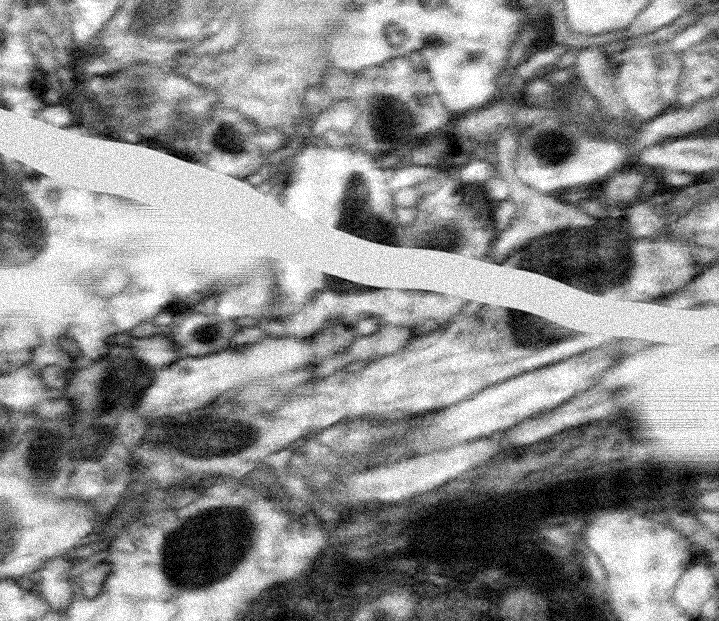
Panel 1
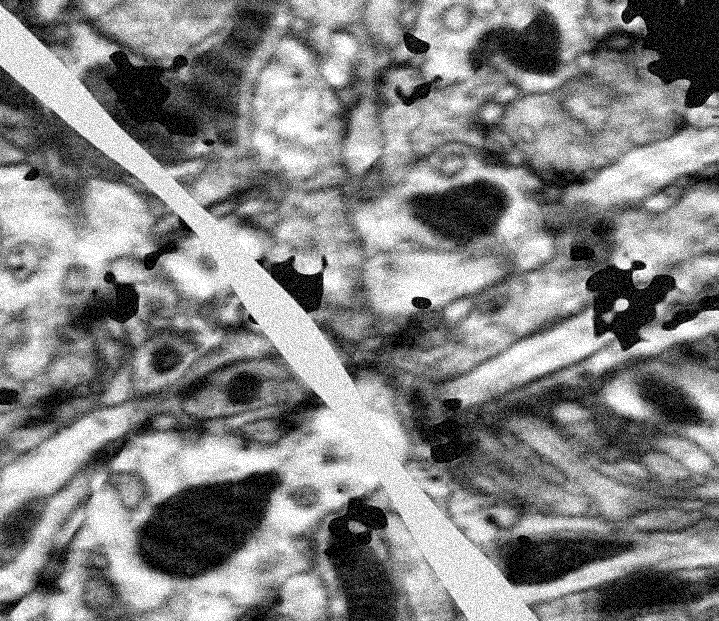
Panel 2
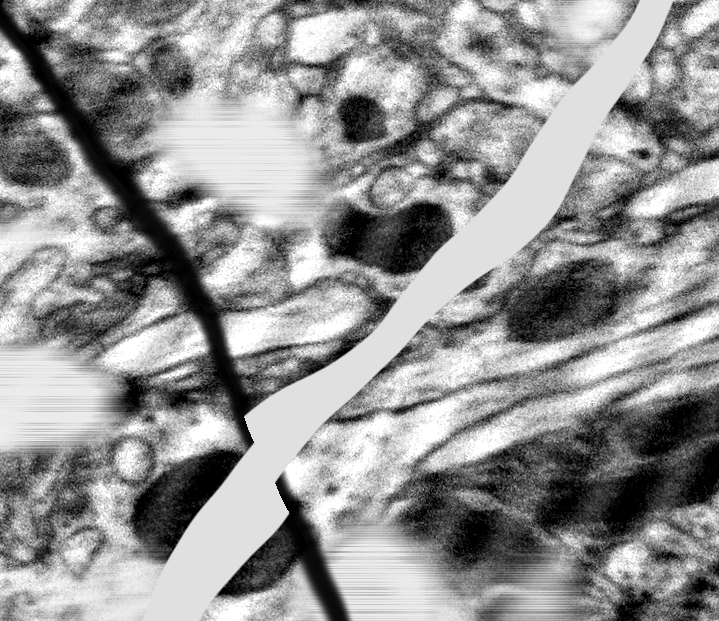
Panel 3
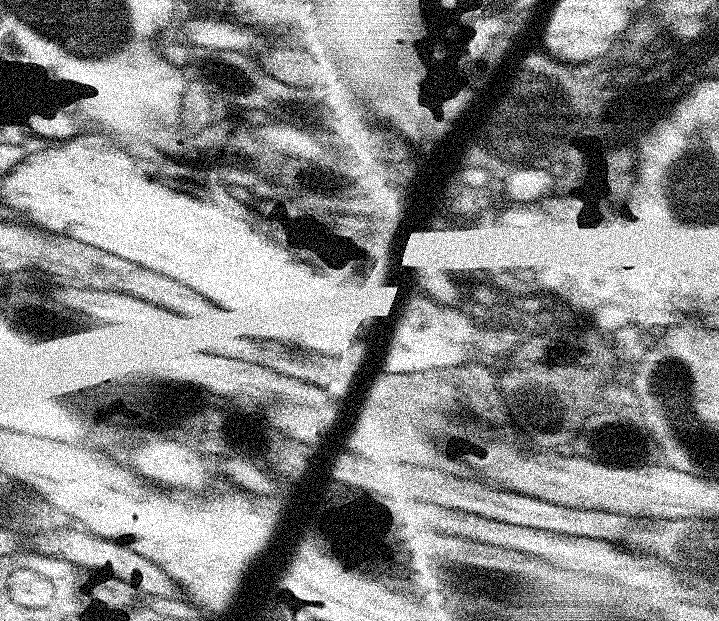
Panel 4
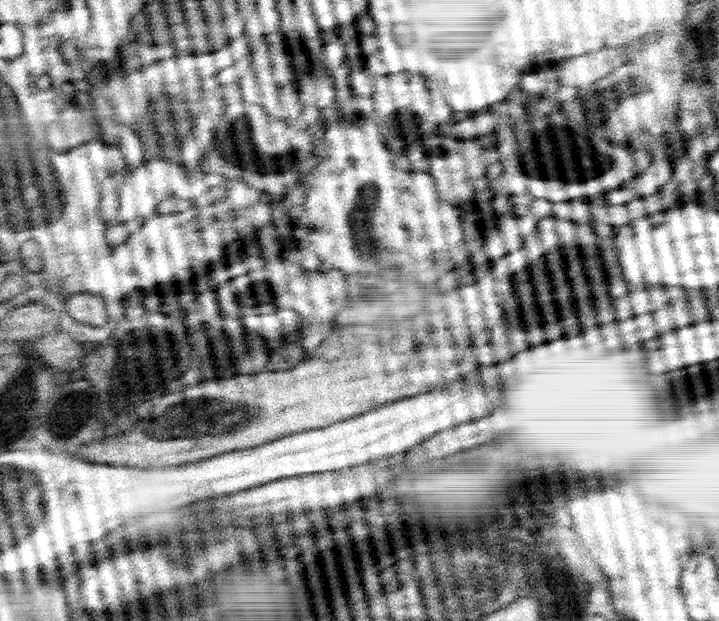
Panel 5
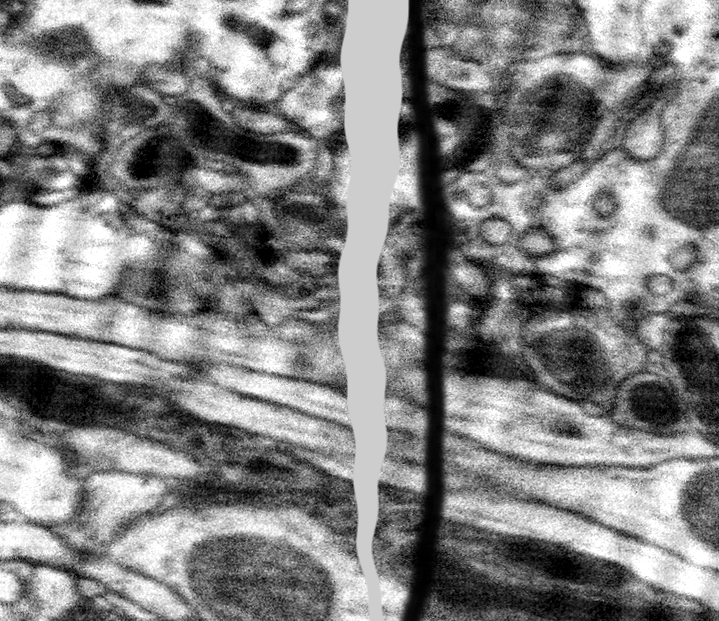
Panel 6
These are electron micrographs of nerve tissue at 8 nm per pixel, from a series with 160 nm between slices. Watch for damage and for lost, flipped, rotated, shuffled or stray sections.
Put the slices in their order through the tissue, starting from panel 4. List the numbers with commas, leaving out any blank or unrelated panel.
4, 6, 5, 1, 3, 2

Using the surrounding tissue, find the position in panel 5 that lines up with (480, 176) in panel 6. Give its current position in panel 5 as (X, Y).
(221, 177)

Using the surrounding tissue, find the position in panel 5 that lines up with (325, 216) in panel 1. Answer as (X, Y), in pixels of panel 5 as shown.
(334, 228)

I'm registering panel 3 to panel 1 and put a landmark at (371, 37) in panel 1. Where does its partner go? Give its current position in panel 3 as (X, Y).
(341, 30)

